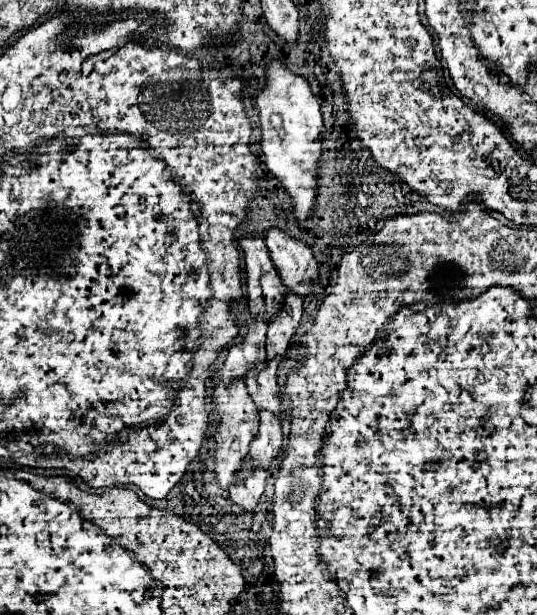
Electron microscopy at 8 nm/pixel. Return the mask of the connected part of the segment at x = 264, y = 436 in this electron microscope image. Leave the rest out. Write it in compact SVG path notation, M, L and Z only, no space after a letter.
M260 410L260 432L250 444L250 458L254 458L254 466L268 470L270 462L278 456L282 446L282 428L274 414Z

